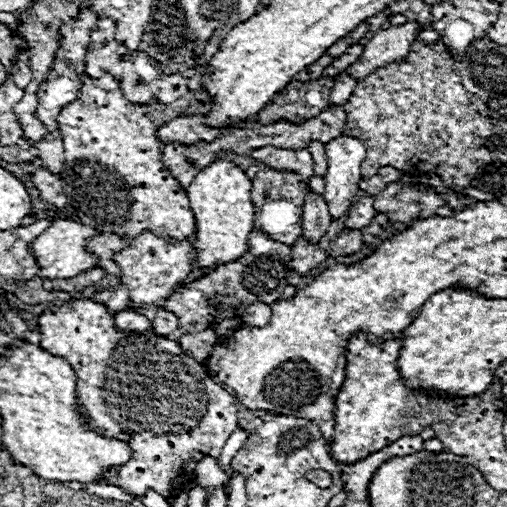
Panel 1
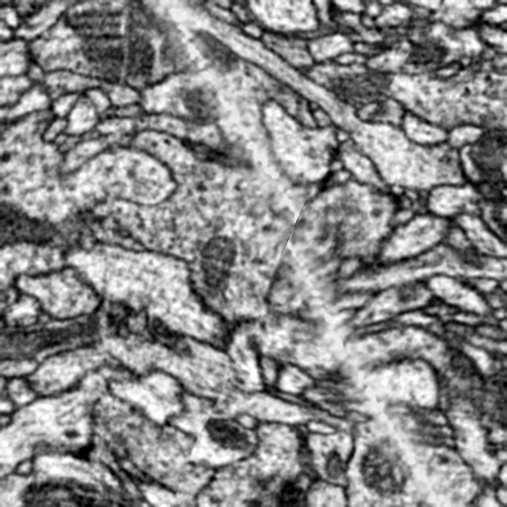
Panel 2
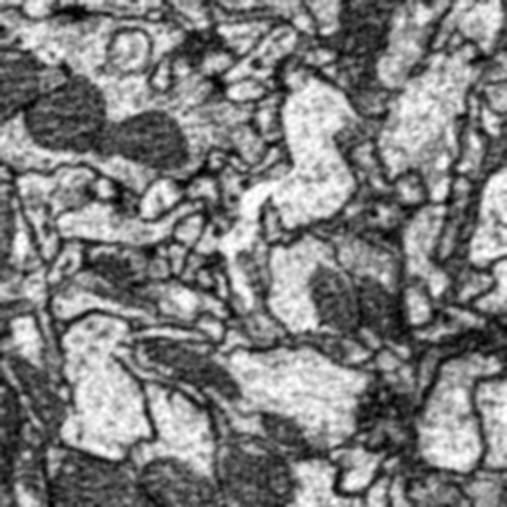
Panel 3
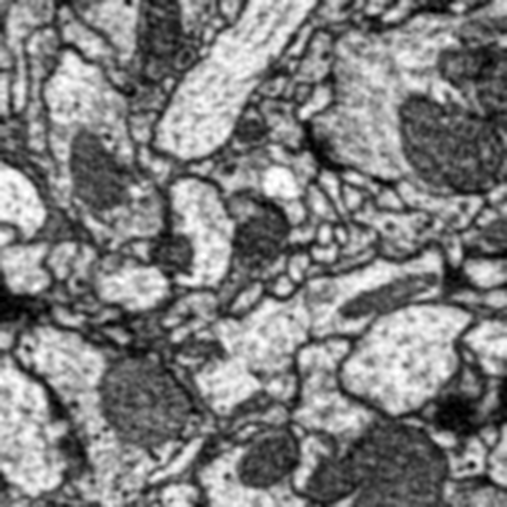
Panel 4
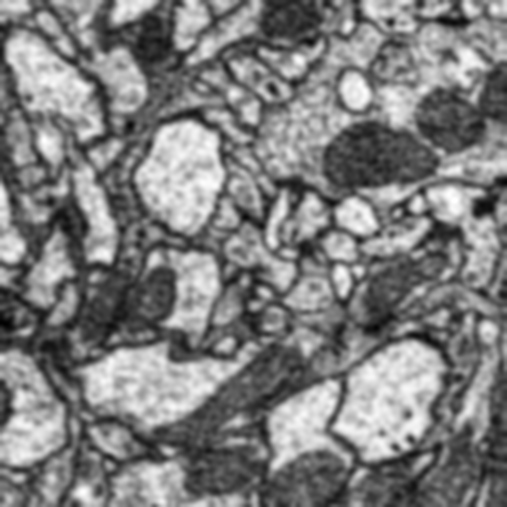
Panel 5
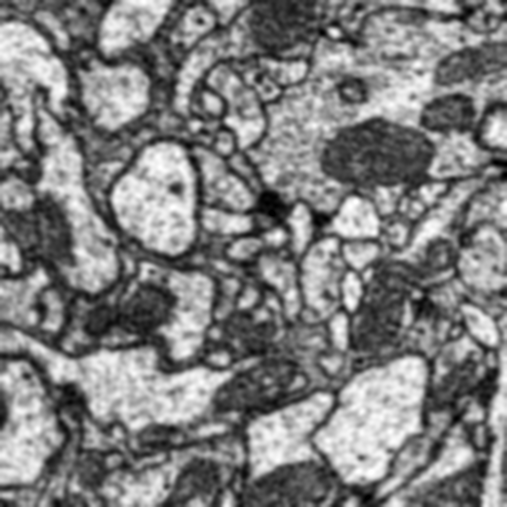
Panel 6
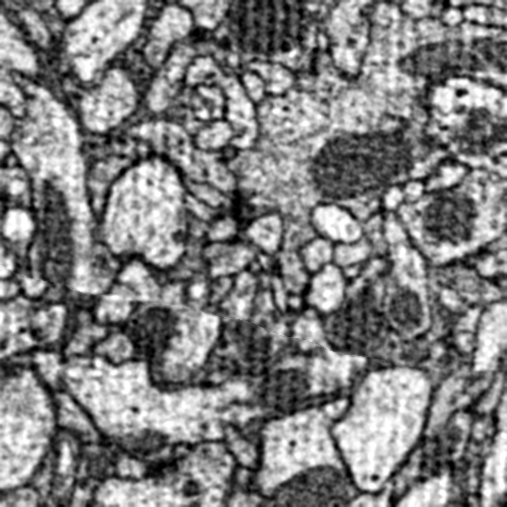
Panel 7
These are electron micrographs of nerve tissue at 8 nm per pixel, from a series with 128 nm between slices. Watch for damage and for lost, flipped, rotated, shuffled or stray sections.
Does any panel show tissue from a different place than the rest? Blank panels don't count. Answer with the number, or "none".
2

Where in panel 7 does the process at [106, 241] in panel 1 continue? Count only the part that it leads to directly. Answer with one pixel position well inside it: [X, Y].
[2, 290]

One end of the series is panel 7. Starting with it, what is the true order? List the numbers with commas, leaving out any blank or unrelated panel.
7, 6, 5, 3, 4, 1

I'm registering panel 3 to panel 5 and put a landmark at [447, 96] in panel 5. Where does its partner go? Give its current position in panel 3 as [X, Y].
[71, 84]

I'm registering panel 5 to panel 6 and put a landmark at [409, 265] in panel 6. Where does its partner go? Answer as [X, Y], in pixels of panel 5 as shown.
[410, 265]

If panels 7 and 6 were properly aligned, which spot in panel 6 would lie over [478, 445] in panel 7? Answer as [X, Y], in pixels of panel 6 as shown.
[472, 440]

